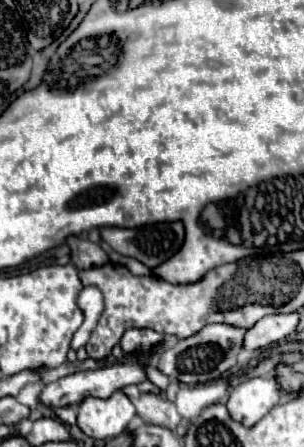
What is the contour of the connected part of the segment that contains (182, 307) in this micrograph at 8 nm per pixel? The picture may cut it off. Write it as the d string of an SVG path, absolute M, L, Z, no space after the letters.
M107 262L97 268L89 268L89 270L79 270L81 282L85 286L89 284L97 286L105 298L105 310L89 342L85 344L87 356L93 360L105 360L107 356L111 356L113 346L119 344L121 336L129 328L151 328L163 336L171 334L177 338L187 338L199 332L207 324L229 324L235 328L249 328L247 326L249 320L255 322L267 314L273 314L273 306L265 306L267 308L265 314L247 314L247 312L243 314L243 308L231 310L231 312L215 312L213 308L215 296L221 284L225 284L235 270L237 270L237 264L223 264L209 270L199 282L193 282L193 284L169 284L153 276L133 276L125 266L119 266L113 262Z

